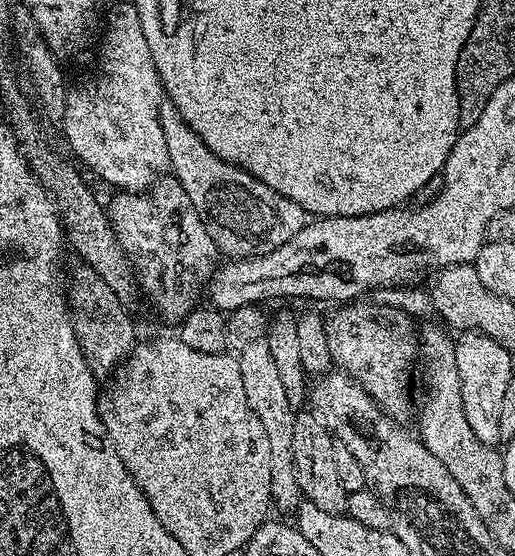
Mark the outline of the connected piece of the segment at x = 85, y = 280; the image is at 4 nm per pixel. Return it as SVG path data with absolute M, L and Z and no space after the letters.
M81 266L78 269L73 276L73 284L71 280L67 288L73 329L94 377L112 377L128 361L130 354L137 347L137 328L129 317L130 309L123 302L119 302L119 298L115 298L115 290L111 290L111 286L107 286L107 282L103 282L99 274L95 274L90 268Z

